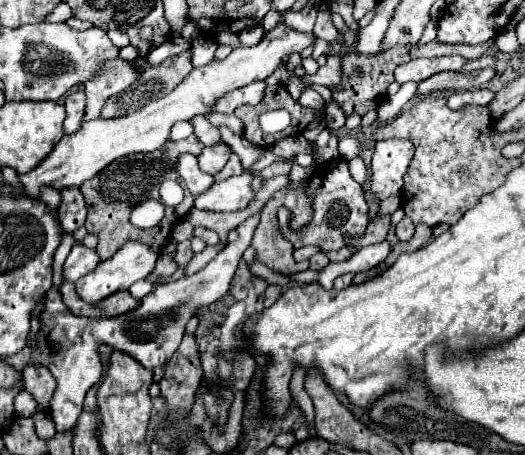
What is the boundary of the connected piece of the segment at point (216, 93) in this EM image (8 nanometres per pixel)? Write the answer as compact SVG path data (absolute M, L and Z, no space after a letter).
M286 24L276 26L272 32L266 32L260 44L252 48L238 48L228 58L214 60L208 66L194 68L170 94L148 102L140 110L118 116L118 118L96 118L92 122L84 122L76 134L64 136L60 144L42 160L34 170L28 174L22 174L20 180L26 188L26 194L32 198L40 196L40 186L54 186L56 190L62 190L64 186L76 186L80 188L84 180L98 174L108 162L114 162L116 158L124 158L128 154L136 152L154 152L164 146L164 142L170 136L170 128L174 122L180 120L192 120L194 116L208 116L216 104L218 98L224 94L242 88L250 84L252 80L264 80L268 78L280 64L284 54L302 52L306 46L314 44L314 34L304 34L288 28Z

